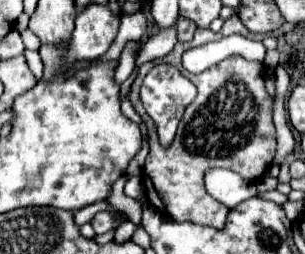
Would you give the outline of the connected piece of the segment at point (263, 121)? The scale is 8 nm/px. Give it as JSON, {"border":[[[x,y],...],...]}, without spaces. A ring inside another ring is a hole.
{"border":[[[232,16],[226,22],[226,28],[222,28],[220,32],[212,32],[210,28],[196,28],[194,38],[190,42],[178,42],[168,56],[146,62],[140,68],[140,74],[130,88],[130,102],[134,110],[142,116],[148,128],[148,140],[150,140],[150,154],[146,158],[142,171],[142,181],[149,204],[160,212],[166,212],[174,222],[194,222],[216,230],[222,230],[222,226],[226,224],[226,216],[230,208],[226,208],[224,204],[214,200],[206,190],[202,190],[202,174],[210,166],[220,166],[220,168],[234,168],[234,172],[238,172],[246,180],[258,180],[272,164],[274,152],[276,152],[272,96],[264,88],[266,70],[262,62],[250,62],[250,60],[244,60],[242,56],[228,56],[226,60],[214,64],[202,74],[190,74],[182,68],[180,58],[188,48],[202,46],[206,42],[226,36],[228,32],[232,32],[232,20],[240,20],[240,18]],[[164,62],[176,66],[198,88],[198,96],[186,108],[184,118],[178,126],[176,140],[172,142],[170,148],[160,146],[154,130],[154,122],[150,122],[150,116],[146,116],[144,106],[140,104],[140,98],[138,98],[138,90],[146,72],[152,66],[164,64]]]}

